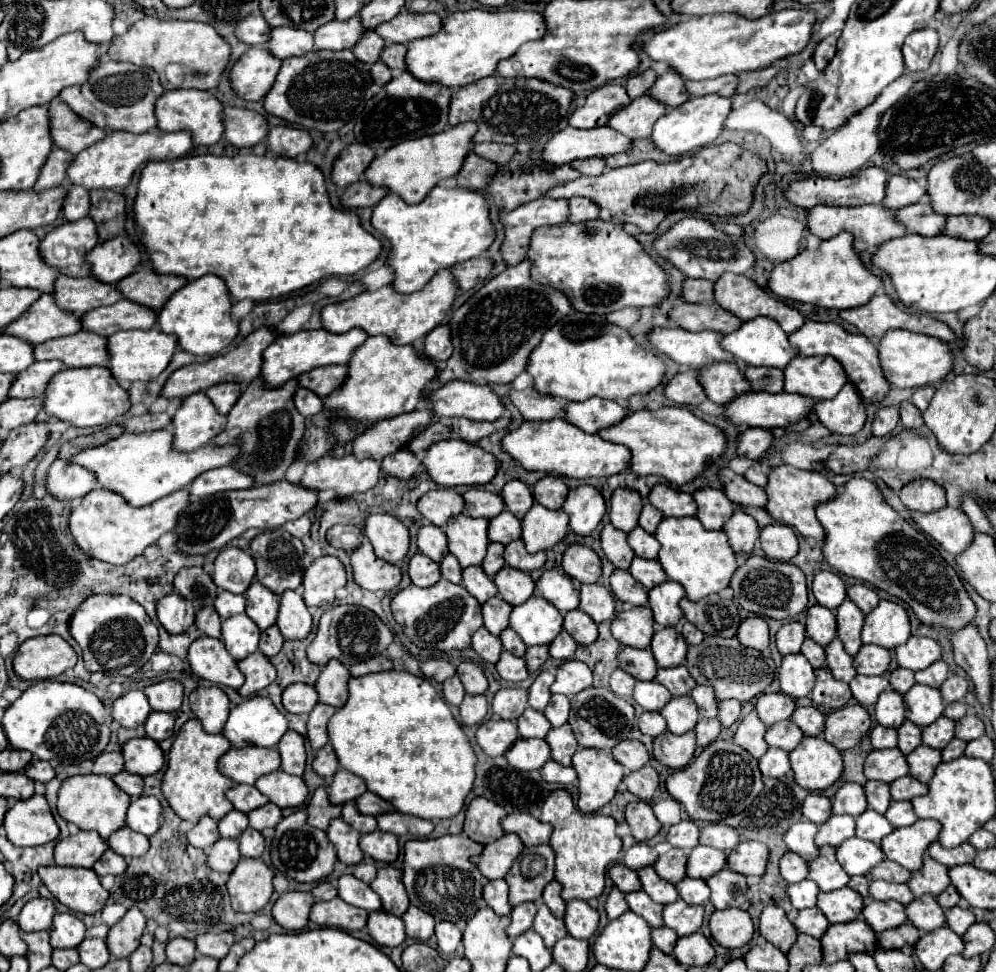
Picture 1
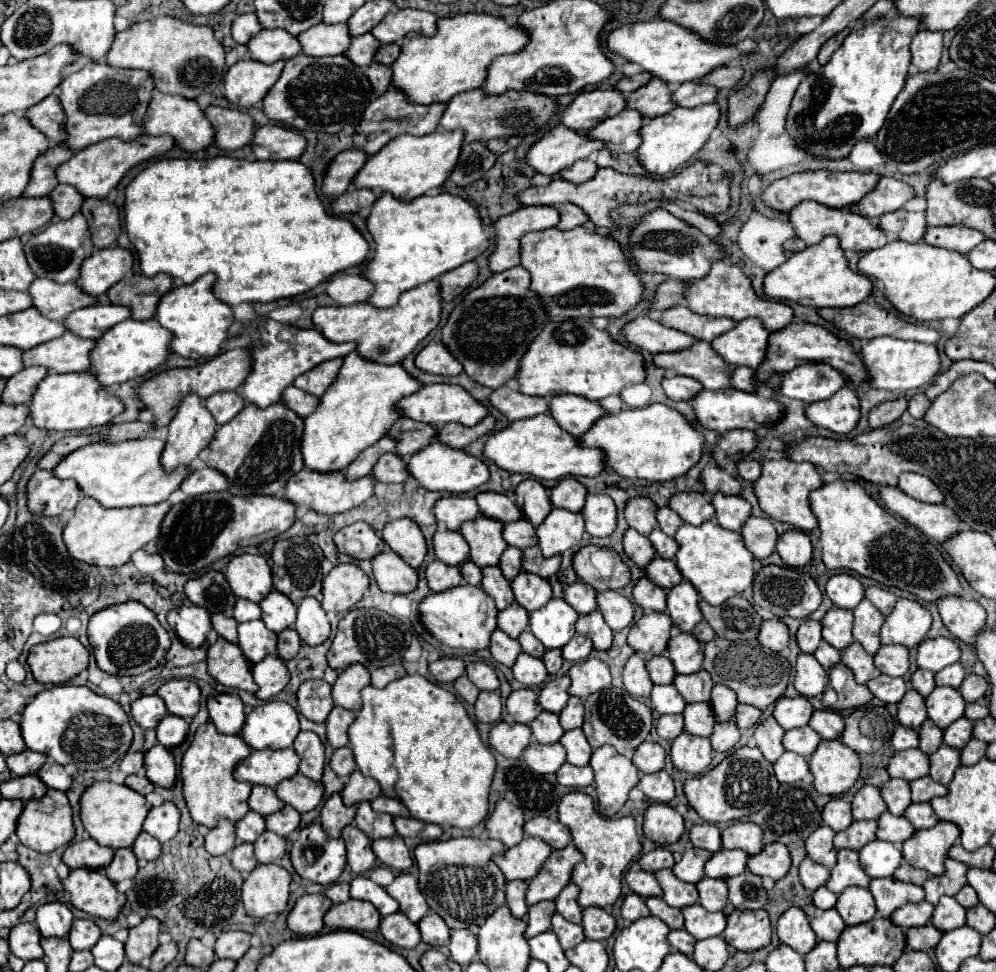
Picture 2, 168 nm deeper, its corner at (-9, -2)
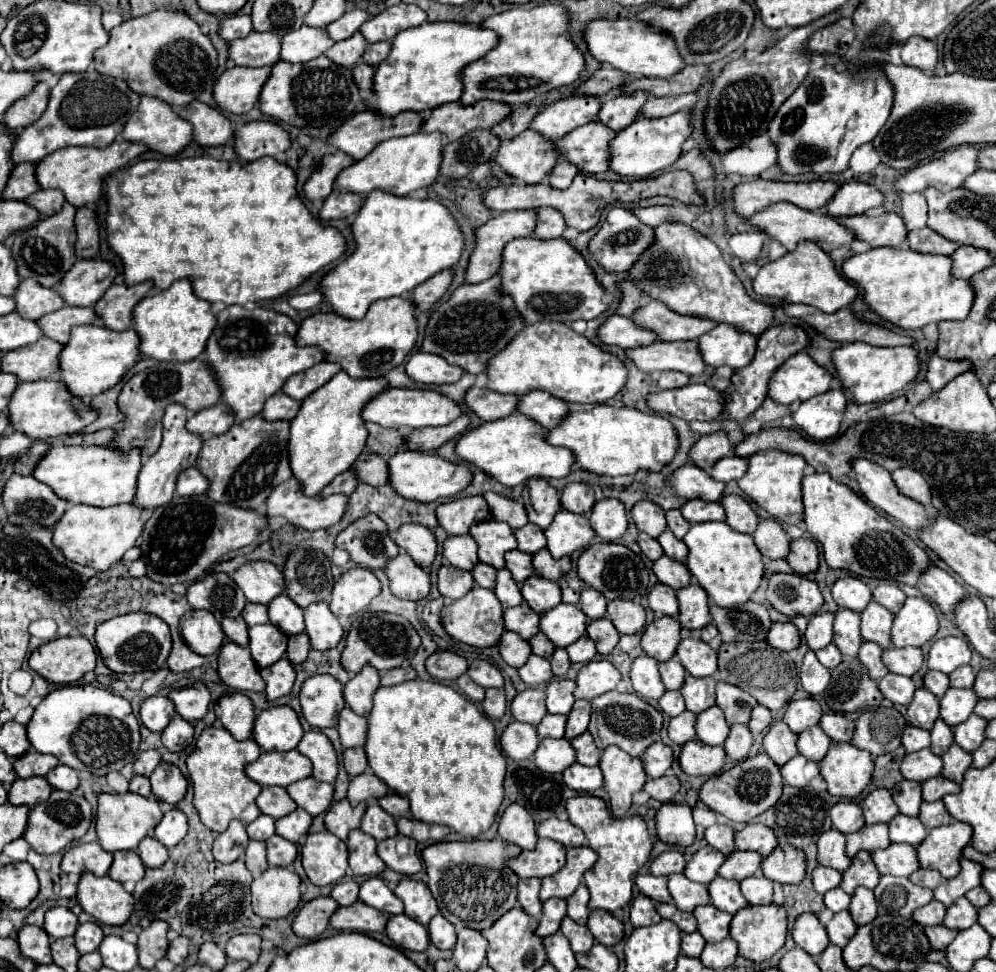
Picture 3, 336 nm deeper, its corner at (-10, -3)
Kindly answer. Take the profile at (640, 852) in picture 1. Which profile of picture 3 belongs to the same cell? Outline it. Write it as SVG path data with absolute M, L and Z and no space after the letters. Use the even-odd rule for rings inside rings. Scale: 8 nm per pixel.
M667 850L667 852L661 852L657 858L651 860L651 866L649 866L649 872L655 874L655 876L669 876L673 872L683 872L685 868L685 856L677 850Z

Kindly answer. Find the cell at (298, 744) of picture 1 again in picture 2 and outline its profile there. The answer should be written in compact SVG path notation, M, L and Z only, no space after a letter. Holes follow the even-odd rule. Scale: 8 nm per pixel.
M300 731L294 741L294 751L302 759L300 773L314 781L320 781L324 773L324 761L326 761L322 739L314 731Z

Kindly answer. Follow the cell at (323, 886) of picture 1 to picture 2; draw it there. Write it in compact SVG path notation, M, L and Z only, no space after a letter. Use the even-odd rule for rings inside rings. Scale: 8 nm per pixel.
M334 883L326 889L326 897L332 899L332 903L346 903L350 899L350 885L348 883Z

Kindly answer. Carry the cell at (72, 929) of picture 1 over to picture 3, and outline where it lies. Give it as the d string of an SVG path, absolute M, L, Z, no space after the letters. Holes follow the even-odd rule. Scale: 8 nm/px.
M85 922L77 926L75 932L75 948L79 950L79 954L87 954L99 948L101 940L103 940L103 930L99 928L99 924L95 922Z

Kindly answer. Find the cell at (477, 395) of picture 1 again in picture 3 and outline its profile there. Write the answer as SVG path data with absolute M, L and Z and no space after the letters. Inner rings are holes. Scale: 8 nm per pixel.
M391 388L383 392L381 396L373 398L363 412L365 422L375 422L385 428L425 428L425 426L443 426L453 420L457 420L463 414L463 410L445 394L435 390L419 390L419 388Z

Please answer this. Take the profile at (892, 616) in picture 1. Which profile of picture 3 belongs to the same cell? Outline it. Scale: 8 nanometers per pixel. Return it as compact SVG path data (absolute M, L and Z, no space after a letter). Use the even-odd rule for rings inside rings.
M907 598L895 614L891 642L897 648L923 646L937 634L937 614L925 598Z

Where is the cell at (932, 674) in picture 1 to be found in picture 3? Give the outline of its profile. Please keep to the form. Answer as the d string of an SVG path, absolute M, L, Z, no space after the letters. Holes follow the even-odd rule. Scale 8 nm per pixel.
M961 666L955 672L949 674L949 686L953 688L971 688L973 680L975 680L975 672L971 666Z

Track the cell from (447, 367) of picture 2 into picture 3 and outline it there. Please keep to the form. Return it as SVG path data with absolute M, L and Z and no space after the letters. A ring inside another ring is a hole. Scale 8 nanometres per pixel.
M415 352L409 358L405 370L415 382L425 382L425 384L457 382L463 376L463 368L457 368L449 364L445 358L429 352Z

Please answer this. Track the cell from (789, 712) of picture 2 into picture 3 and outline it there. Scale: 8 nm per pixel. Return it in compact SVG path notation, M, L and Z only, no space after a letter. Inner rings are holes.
M807 698L807 700L793 700L793 702L789 702L789 706L785 710L785 716L783 716L783 722L795 734L799 734L801 730L819 724L819 718L821 718L819 704L813 698Z

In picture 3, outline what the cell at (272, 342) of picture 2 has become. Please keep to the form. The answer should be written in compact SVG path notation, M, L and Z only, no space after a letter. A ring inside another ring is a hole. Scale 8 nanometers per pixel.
M227 306L217 314L215 332L207 340L207 362L217 372L223 388L223 402L235 412L237 422L259 414L269 396L281 390L285 380L325 360L317 346L299 346L295 342L297 324L279 312L261 306Z

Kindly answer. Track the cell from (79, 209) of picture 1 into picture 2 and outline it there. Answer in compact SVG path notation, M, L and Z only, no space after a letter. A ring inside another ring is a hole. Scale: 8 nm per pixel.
M56 185L50 193L50 199L54 213L60 219L70 219L74 213L80 211L80 205L84 201L84 197L72 185Z

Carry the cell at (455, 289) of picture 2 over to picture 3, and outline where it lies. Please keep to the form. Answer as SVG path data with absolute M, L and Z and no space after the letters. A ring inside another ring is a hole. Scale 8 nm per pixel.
M445 270L445 272L439 272L437 276L425 280L425 284L417 286L411 292L411 298L417 304L417 308L423 310L423 312L431 310L441 300L441 296L447 292L447 288L451 286L453 274L455 274L453 270Z

